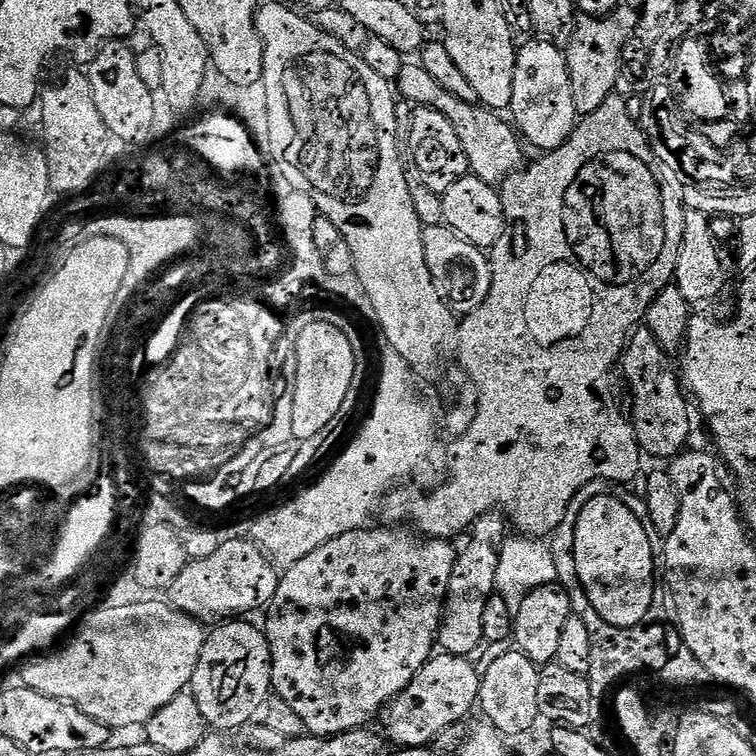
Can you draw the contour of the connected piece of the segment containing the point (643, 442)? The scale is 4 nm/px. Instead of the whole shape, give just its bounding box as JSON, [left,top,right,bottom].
[619,326,692,462]

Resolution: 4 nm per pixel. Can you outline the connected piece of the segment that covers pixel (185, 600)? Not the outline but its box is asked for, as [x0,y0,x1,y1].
[166,538,281,622]

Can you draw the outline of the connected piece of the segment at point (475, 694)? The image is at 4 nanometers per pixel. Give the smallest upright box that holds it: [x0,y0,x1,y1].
[382,655,481,748]

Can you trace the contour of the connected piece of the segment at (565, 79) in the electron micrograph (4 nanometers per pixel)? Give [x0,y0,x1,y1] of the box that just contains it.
[510,38,578,153]

